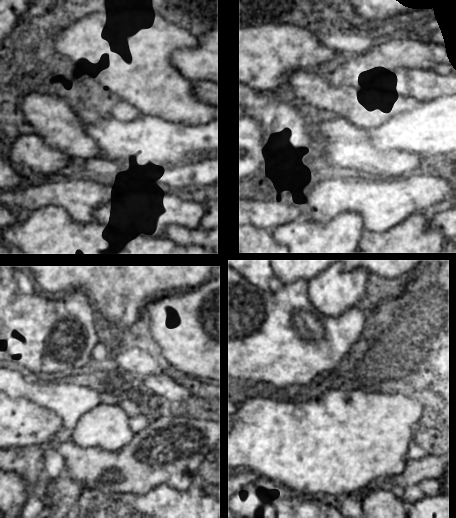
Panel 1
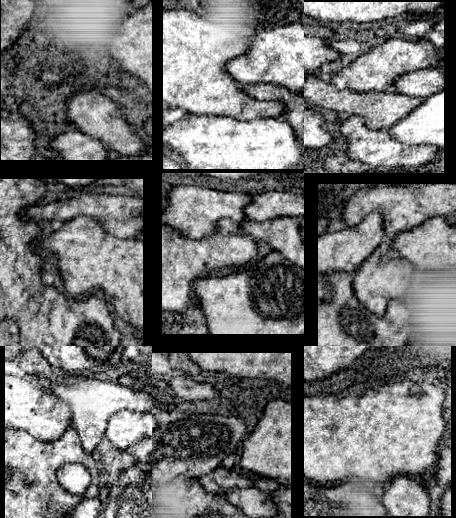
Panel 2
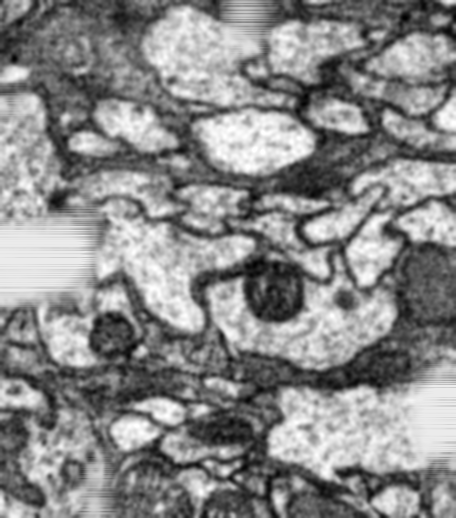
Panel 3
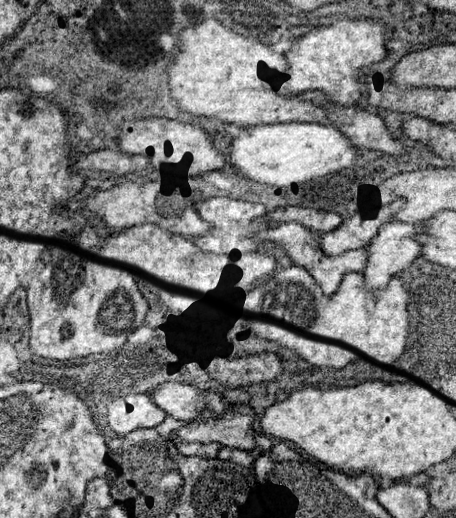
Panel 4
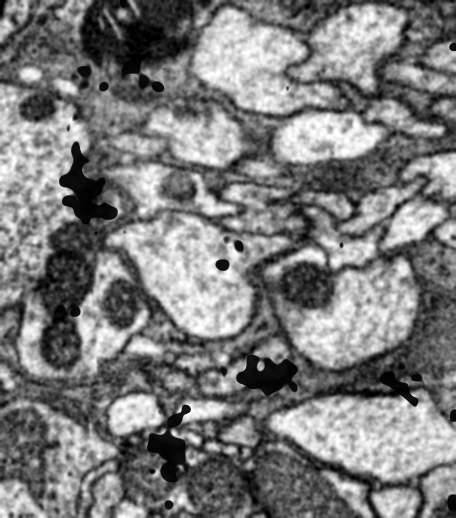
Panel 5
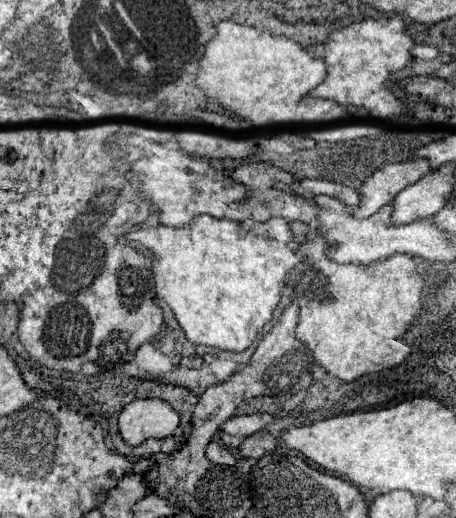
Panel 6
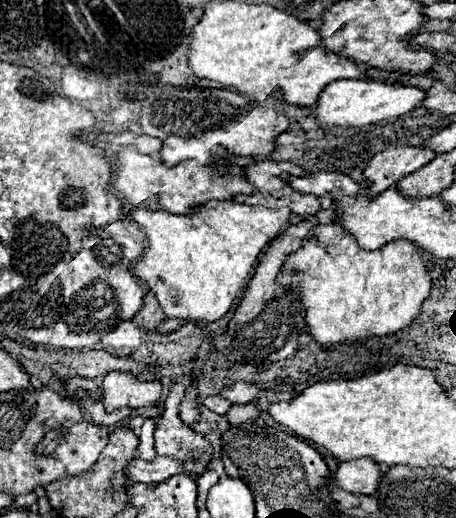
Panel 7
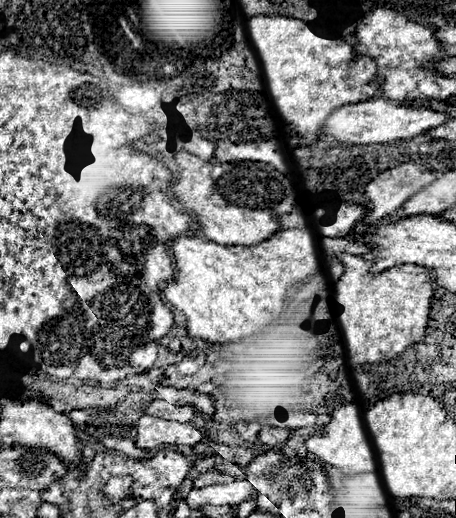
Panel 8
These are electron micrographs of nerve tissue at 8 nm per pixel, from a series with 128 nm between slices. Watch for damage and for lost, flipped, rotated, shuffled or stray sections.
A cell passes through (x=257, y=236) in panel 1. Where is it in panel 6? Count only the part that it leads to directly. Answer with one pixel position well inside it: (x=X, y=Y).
(x=365, y=242)

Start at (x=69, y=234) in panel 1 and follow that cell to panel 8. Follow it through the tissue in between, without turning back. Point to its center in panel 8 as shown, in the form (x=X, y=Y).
(x=228, y=295)

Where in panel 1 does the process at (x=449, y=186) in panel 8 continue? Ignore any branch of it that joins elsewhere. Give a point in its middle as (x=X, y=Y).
(x=334, y=291)

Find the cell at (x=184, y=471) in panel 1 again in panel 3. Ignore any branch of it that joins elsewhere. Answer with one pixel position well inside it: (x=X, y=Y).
(x=228, y=435)

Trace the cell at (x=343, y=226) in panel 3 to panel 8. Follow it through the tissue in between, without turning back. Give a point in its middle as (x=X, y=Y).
(x=391, y=188)

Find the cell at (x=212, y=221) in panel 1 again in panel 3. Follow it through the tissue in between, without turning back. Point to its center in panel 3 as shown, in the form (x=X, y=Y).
(x=297, y=204)

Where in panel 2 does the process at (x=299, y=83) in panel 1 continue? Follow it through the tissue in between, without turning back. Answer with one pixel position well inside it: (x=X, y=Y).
(x=382, y=110)

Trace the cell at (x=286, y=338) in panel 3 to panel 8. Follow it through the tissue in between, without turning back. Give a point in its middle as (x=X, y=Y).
(x=369, y=319)

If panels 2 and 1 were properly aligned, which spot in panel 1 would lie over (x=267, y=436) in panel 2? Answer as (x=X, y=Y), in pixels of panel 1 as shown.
(x=252, y=434)

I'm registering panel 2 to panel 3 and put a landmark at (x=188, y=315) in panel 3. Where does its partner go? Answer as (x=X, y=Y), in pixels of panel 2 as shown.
(x=188, y=304)

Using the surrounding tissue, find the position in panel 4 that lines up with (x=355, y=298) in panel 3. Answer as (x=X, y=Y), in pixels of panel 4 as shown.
(x=358, y=315)

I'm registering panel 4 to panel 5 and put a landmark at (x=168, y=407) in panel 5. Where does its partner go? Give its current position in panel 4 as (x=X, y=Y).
(x=171, y=404)

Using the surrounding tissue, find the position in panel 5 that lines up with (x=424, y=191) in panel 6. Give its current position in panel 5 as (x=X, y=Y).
(x=433, y=204)

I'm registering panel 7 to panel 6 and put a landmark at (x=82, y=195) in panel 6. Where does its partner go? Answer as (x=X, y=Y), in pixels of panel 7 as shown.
(x=39, y=183)

